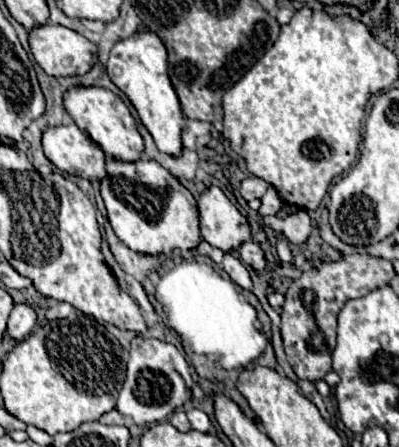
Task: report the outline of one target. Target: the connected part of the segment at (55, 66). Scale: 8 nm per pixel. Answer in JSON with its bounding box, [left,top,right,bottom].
[28,24,98,76]

